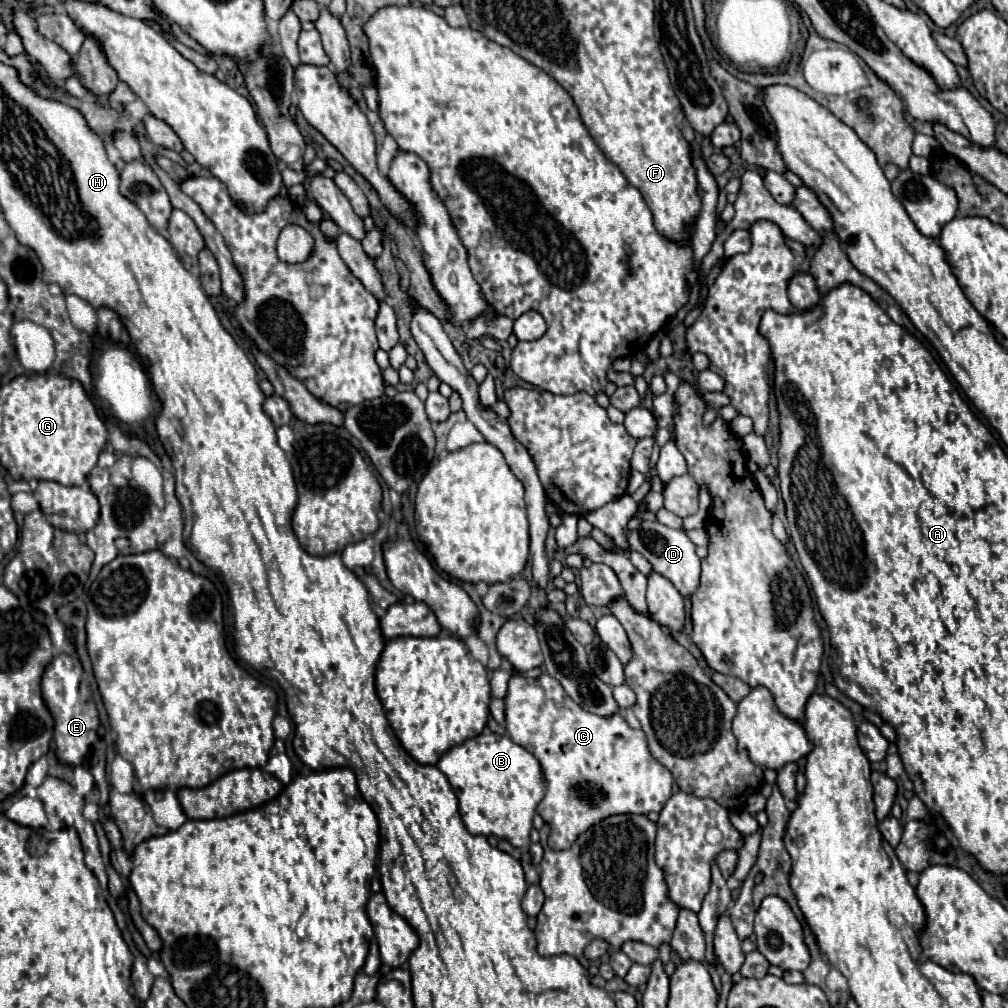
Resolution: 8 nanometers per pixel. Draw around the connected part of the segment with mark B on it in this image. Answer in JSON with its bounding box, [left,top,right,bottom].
[437,734,547,848]

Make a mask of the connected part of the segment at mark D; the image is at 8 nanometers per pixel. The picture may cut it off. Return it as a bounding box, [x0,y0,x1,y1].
[627,520,701,596]

